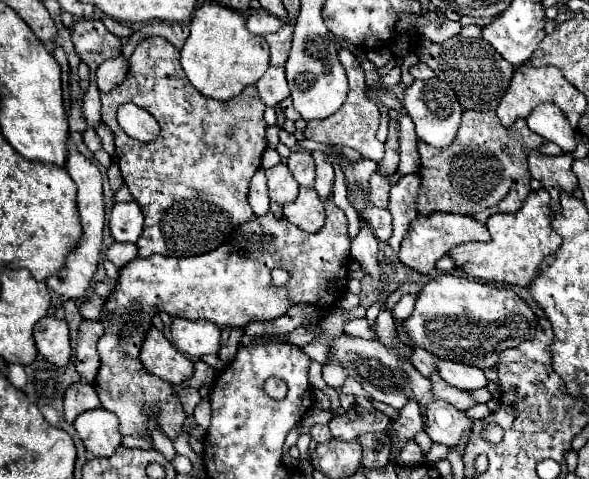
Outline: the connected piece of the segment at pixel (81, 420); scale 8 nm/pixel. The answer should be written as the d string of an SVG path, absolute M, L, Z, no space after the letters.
M105 408L83 412L77 416L73 426L87 452L93 456L111 456L121 446L123 436L119 432L119 420Z

